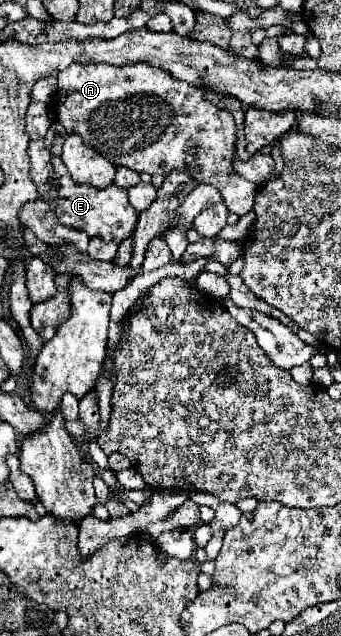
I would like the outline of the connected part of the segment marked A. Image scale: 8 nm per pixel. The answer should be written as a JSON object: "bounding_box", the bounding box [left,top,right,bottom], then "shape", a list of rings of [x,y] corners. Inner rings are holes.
{"bounding_box":[52,64,256,216],"shape":[[[72,64],[58,76],[58,90],[52,100],[54,118],[64,126],[66,134],[78,134],[86,146],[108,158],[114,166],[126,166],[136,172],[168,176],[172,170],[188,172],[196,184],[214,186],[230,212],[244,216],[254,206],[256,184],[240,178],[234,170],[234,142],[236,126],[228,110],[220,110],[204,98],[204,90],[194,84],[168,78],[164,70],[152,70],[152,66],[80,66]],[[192,148],[202,150],[202,166],[196,166]]]}

